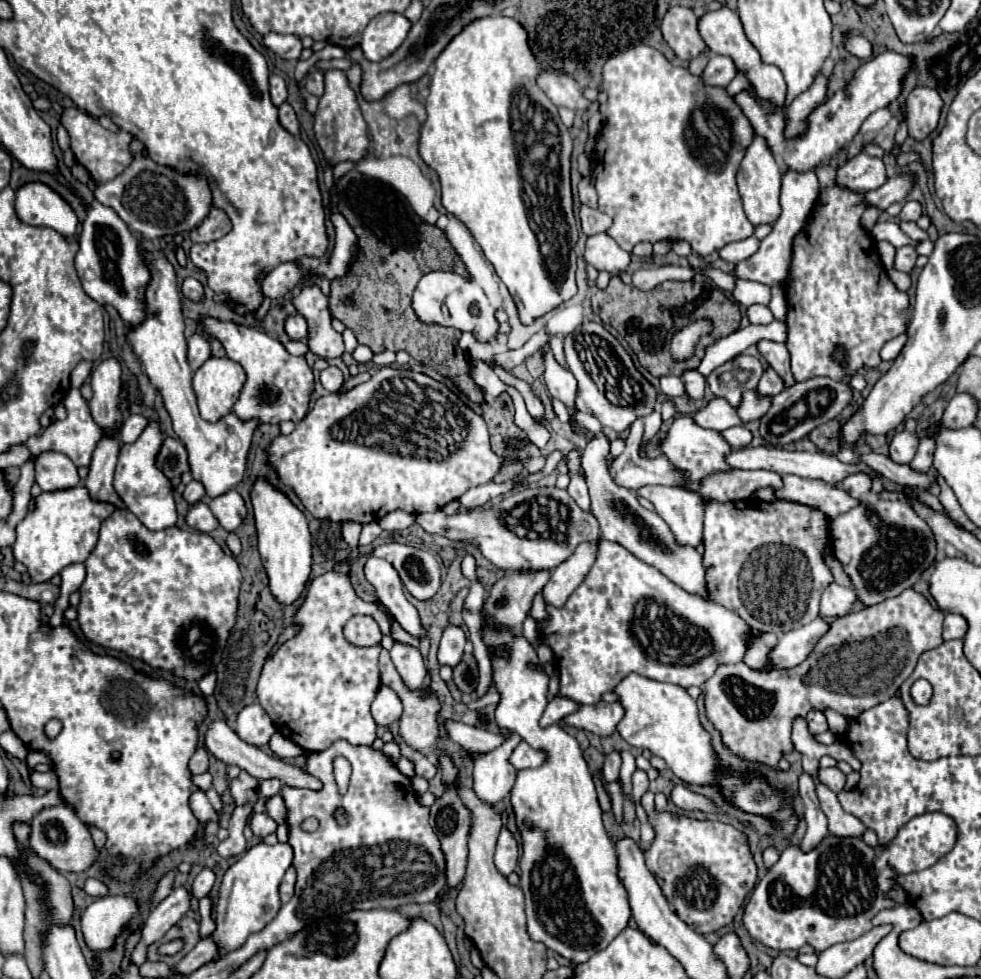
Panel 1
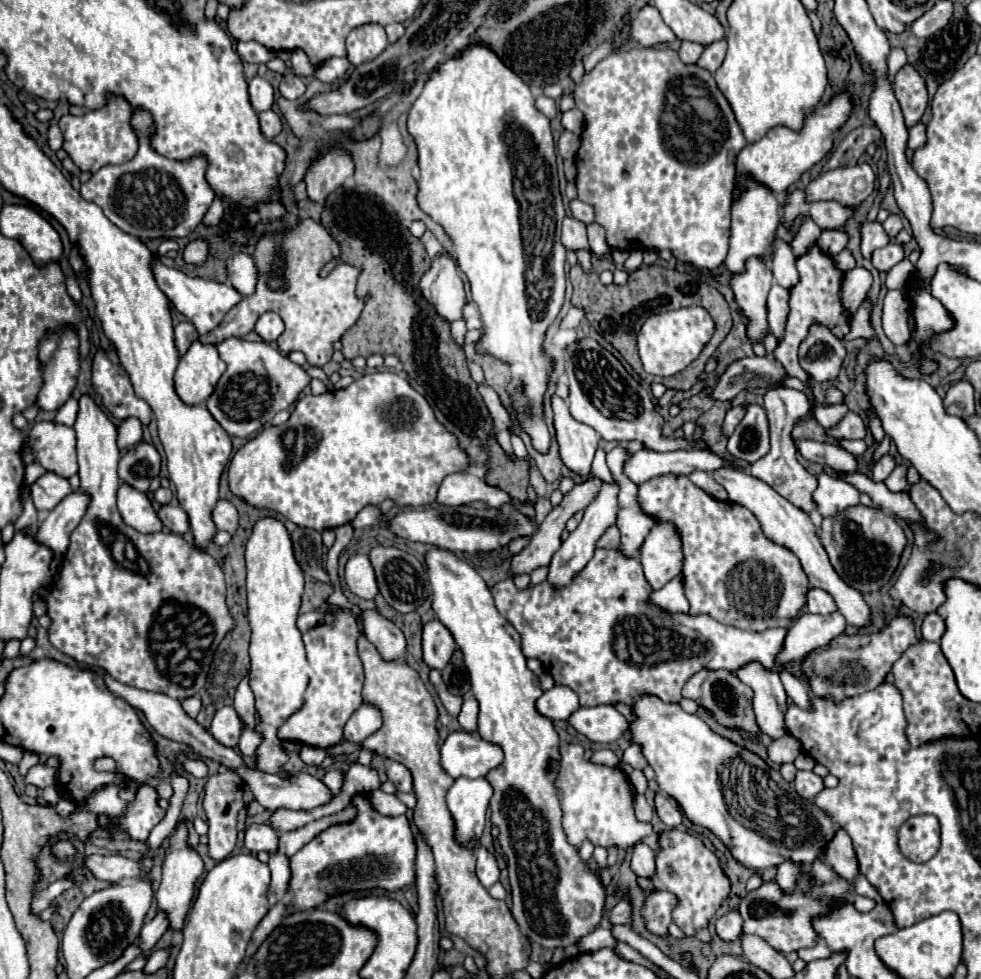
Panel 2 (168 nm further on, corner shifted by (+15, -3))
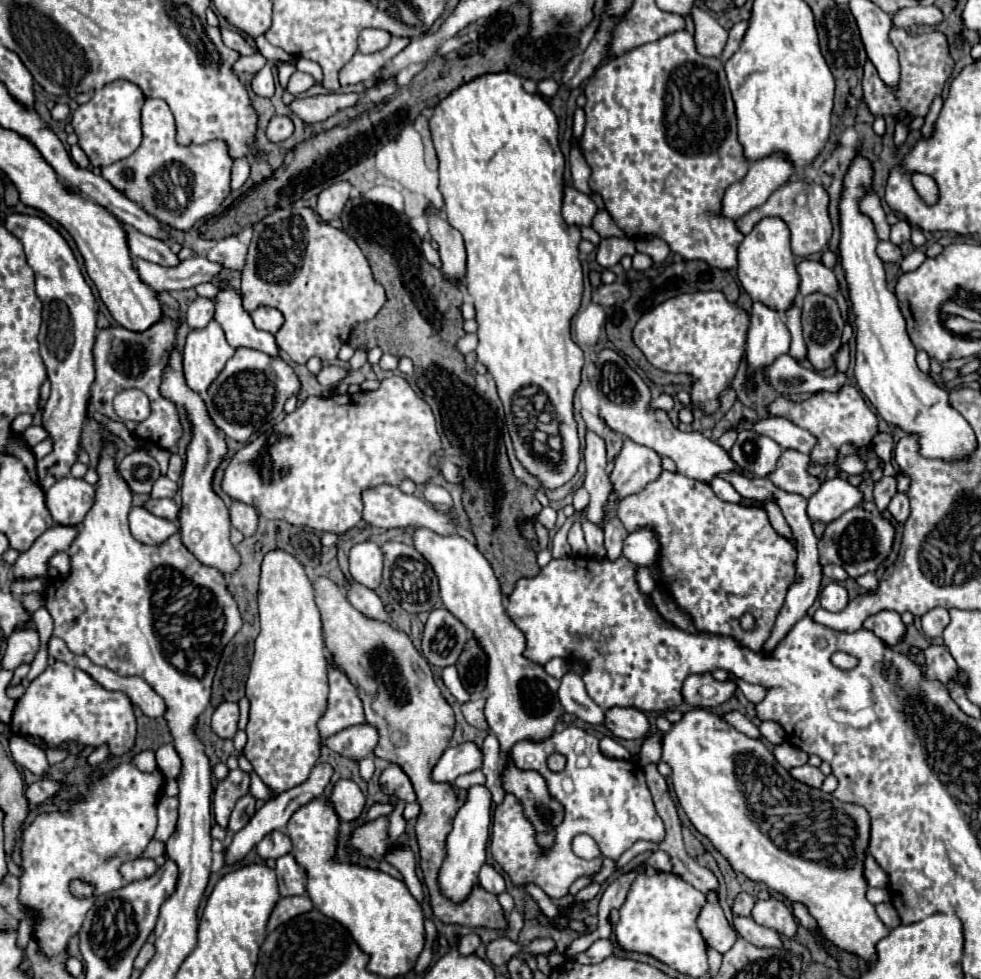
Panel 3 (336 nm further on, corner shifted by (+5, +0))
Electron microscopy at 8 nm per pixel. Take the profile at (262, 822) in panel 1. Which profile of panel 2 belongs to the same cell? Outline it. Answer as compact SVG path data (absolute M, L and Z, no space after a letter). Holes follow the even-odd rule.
M250 825L246 829L246 849L250 853L276 853L278 851L278 833L268 825Z

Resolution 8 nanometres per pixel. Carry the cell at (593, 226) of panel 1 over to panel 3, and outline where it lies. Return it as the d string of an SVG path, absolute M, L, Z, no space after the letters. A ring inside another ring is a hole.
M602 238L602 242L598 244L598 254L596 260L602 268L612 268L614 264L620 262L620 258L626 255L634 255L636 253L635 242L630 238Z

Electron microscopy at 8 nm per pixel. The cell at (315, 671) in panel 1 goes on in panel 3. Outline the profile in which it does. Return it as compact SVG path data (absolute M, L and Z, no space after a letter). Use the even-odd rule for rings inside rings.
M328 656L328 708L318 720L318 732L322 738L334 736L340 730L364 722L364 706L358 696L358 688L350 682L346 672Z

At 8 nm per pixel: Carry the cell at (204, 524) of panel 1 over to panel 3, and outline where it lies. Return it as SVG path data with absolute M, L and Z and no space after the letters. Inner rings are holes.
M164 498L164 500L148 500L144 504L152 514L160 516L160 518L168 518L168 520L176 520L178 514L180 514L180 508L176 506L174 500L170 498Z

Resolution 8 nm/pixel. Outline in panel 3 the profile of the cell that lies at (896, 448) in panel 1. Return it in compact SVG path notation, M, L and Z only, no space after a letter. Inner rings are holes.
M882 476L882 480L878 480L874 486L874 502L880 512L888 506L894 494L896 494L896 476Z

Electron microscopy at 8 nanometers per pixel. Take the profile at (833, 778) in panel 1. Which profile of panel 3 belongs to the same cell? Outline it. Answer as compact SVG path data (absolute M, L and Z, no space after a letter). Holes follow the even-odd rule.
M804 764L804 766L794 768L794 770L790 770L790 774L792 774L796 780L800 780L800 782L812 786L812 788L820 788L822 782L824 782L824 778L826 778L826 776L820 772L820 768L814 768L814 766L810 766L810 764Z

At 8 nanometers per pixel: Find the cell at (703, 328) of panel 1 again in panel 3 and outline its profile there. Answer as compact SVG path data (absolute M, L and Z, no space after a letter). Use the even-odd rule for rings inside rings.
M694 292L694 294L682 294L676 298L670 298L662 304L658 304L654 310L644 314L636 328L634 328L634 342L644 352L648 362L664 372L688 372L694 376L692 386L692 404L700 406L704 412L714 412L718 408L718 394L732 382L736 368L740 364L740 358L744 354L746 344L746 330L748 330L748 314L742 312L736 304L726 302L722 292Z

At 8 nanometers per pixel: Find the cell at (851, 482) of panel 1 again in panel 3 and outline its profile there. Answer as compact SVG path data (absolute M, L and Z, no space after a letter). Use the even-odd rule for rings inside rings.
M844 478L826 480L820 490L808 500L808 516L810 520L832 522L844 512L860 506L864 502L864 494L858 486L852 486Z

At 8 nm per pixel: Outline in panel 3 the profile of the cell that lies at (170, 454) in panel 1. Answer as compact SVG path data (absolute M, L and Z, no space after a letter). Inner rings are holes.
M134 450L132 454L128 454L118 464L118 470L132 492L138 494L150 494L154 482L160 478L158 462L146 450Z

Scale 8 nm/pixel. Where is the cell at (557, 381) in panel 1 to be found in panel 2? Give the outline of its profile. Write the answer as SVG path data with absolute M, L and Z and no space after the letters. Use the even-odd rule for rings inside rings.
M558 395L552 397L552 407L554 407L556 441L560 445L562 461L574 475L580 475L582 479L588 479L590 471L592 471L592 465L590 465L590 461L582 461L580 465L574 465L574 449L598 449L600 435L592 427L578 423L570 415L568 403L562 401Z

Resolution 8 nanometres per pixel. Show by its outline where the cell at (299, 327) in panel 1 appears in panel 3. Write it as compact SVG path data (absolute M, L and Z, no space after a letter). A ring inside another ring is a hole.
M266 306L258 308L252 314L252 320L254 320L254 326L258 326L260 330L266 330L270 334L276 334L282 328L282 324L284 324L282 312L276 310L276 308L266 308Z

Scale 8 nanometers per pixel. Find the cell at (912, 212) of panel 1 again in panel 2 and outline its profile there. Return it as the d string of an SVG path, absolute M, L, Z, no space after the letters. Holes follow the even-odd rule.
M890 215L890 217L882 223L882 227L884 227L884 231L890 235L890 239L896 239L896 235L898 235L900 229L902 229L902 221L900 221L898 215Z

